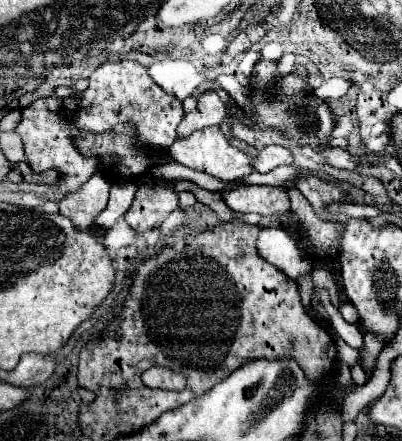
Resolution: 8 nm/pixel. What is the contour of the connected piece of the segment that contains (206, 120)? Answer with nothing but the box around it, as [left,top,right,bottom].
[177,90,227,136]

